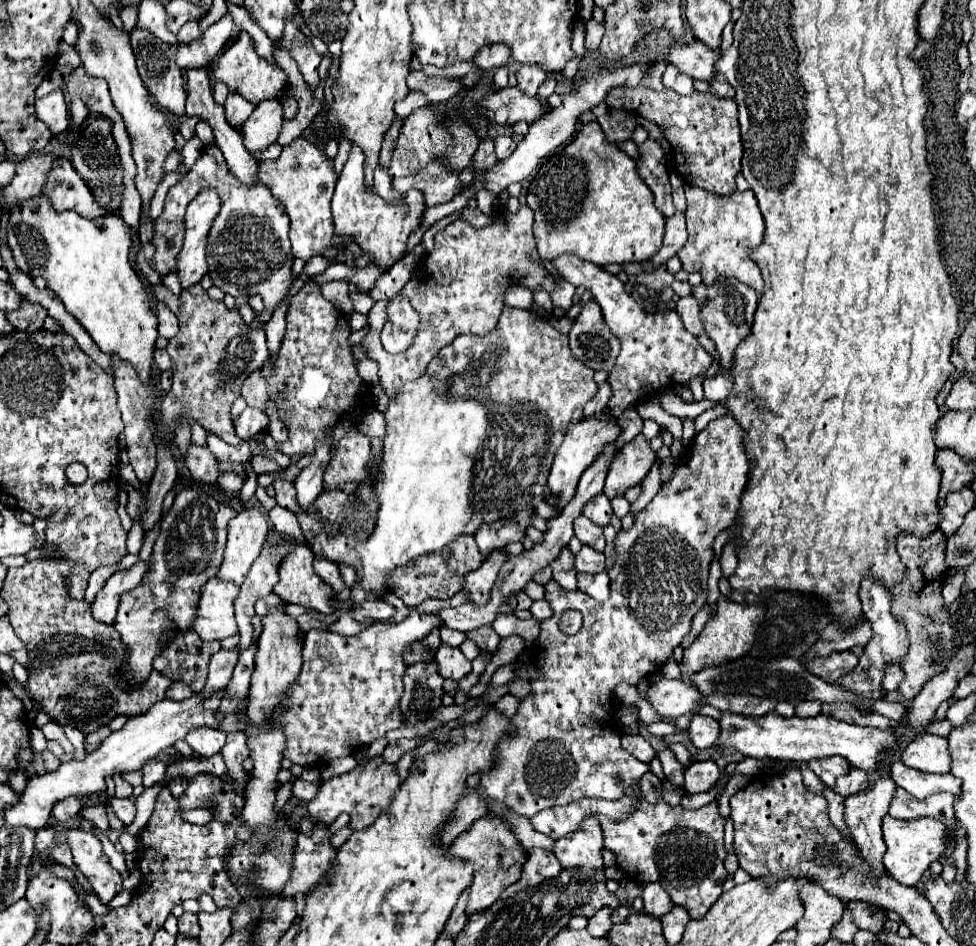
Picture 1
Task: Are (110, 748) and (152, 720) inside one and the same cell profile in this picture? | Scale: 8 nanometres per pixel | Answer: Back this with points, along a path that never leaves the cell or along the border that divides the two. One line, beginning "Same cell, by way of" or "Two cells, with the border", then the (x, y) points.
Same cell, by way of (130, 734)

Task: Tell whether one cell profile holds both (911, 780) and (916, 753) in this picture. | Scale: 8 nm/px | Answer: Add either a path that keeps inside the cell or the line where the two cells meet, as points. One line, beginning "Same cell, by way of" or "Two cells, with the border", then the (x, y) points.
Two cells, with the border (898, 758), (905, 765), (908, 765), (909, 767), (912, 767), (913, 769), (916, 769), (917, 771), (923, 773), (945, 774), (950, 772)

